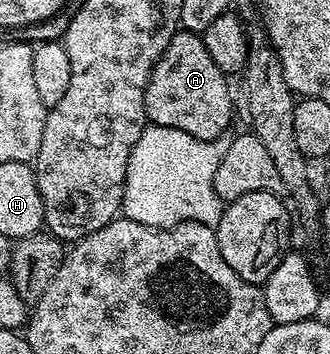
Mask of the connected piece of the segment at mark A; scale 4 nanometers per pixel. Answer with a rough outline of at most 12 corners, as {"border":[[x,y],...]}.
{"border":[[197,32],[171,36],[146,118],[198,140],[232,119],[229,78]]}

